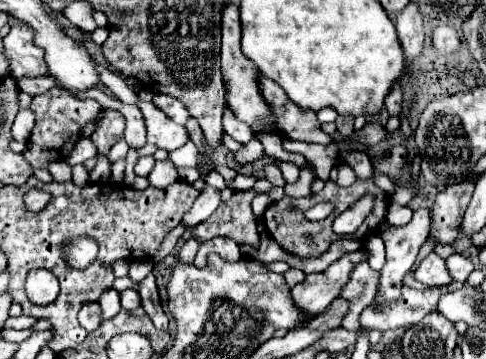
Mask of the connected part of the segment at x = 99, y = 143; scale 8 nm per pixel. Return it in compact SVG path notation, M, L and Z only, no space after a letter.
M108 109L104 111L104 117L96 123L96 131L90 139L96 147L96 155L106 157L110 145L116 145L122 137L124 137L124 117L118 111Z

